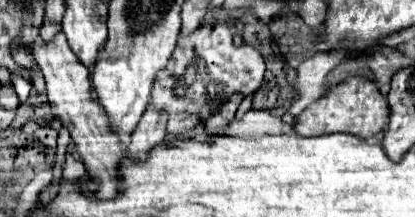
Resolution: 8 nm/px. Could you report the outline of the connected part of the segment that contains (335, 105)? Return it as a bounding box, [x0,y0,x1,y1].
[295,77,389,139]

